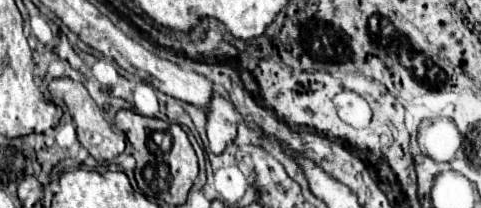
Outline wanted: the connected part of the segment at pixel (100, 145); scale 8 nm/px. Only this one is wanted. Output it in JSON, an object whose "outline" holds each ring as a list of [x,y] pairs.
{"outline":[[[57,78],[49,82],[49,92],[53,98],[63,98],[69,114],[75,120],[75,128],[77,128],[77,138],[81,142],[81,146],[97,160],[97,162],[111,162],[113,158],[117,158],[123,150],[125,150],[125,138],[123,134],[115,132],[107,120],[103,118],[99,106],[93,102],[93,98],[89,96],[87,88],[81,82],[73,82],[71,78]]]}

